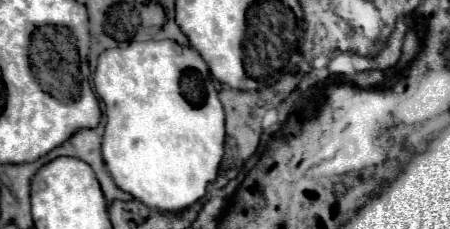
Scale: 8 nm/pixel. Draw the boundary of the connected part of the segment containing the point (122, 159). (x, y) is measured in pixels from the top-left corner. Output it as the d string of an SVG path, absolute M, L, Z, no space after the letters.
M148 40L148 42L130 42L126 48L104 50L98 56L98 66L96 66L96 72L94 72L94 90L100 96L100 100L104 102L106 118L108 118L106 130L104 130L104 142L102 142L104 164L108 166L108 172L112 174L112 178L114 178L116 186L120 186L120 190L132 194L136 200L140 200L146 206L152 206L160 212L180 212L180 210L188 208L190 204L194 204L196 200L200 200L206 194L208 182L216 180L218 164L220 164L222 154L224 154L224 110L222 110L222 104L218 100L218 92L214 88L208 66L194 48L180 46L174 40L158 40L158 42Z

